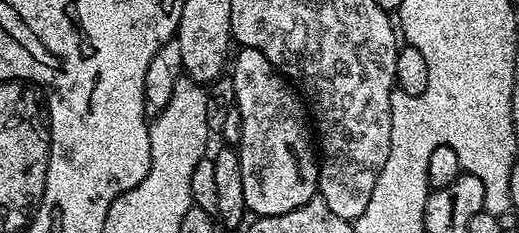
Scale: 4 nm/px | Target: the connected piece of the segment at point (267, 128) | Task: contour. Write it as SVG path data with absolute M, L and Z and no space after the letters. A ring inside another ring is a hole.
M248 46L238 52L240 54L236 58L234 55L230 63L229 77L236 89L235 106L241 108L241 140L237 149L245 204L248 211L258 217L281 216L316 197L319 188L320 159L313 141L309 110L292 83L275 69L265 52Z

